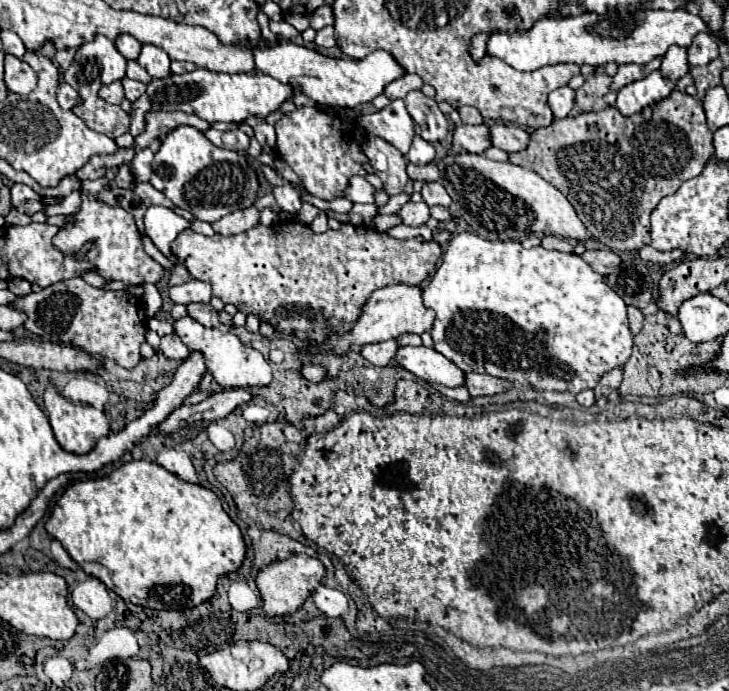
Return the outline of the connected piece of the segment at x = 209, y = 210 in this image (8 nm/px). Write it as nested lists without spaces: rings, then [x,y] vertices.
[[[177,127],[163,141],[151,163],[149,183],[171,199],[177,207],[191,211],[201,221],[219,221],[221,217],[251,207],[259,181],[245,155],[213,147],[195,127]]]

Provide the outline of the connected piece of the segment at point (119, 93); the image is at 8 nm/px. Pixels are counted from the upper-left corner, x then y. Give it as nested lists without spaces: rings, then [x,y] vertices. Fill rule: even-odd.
[[[119,81],[111,83],[111,85],[103,85],[99,89],[99,97],[107,103],[113,103],[113,105],[119,105],[123,101],[123,87]]]

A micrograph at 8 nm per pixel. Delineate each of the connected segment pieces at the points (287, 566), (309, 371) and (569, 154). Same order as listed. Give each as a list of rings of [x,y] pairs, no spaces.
[[[291,555],[283,561],[273,561],[261,567],[261,571],[255,577],[255,583],[263,599],[263,611],[271,617],[295,613],[303,605],[303,601],[311,595],[311,591],[323,581],[323,577],[325,577],[323,563],[309,555]]]
[[[303,365],[303,375],[311,381],[323,381],[327,377],[325,369],[321,369],[319,365]]]
[[[675,89],[669,99],[663,99],[661,103],[655,103],[653,107],[647,107],[631,117],[621,115],[615,107],[605,107],[601,111],[555,119],[549,127],[533,131],[529,135],[529,145],[523,151],[511,153],[509,161],[535,171],[545,181],[555,185],[571,201],[593,239],[613,251],[635,251],[651,243],[649,217],[659,201],[673,195],[683,181],[697,177],[713,153],[713,131],[707,127],[701,103],[685,91]]]

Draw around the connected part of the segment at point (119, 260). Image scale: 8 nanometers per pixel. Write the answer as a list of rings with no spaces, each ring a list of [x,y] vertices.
[[[83,193],[81,211],[73,215],[75,225],[65,225],[63,231],[55,235],[55,247],[65,251],[67,255],[77,255],[85,243],[93,243],[95,247],[83,255],[83,259],[91,261],[97,267],[97,273],[105,279],[117,279],[127,285],[141,285],[145,281],[157,283],[163,277],[163,267],[153,261],[139,241],[139,231],[133,215],[129,215],[121,207],[109,207],[101,201],[93,201]]]

